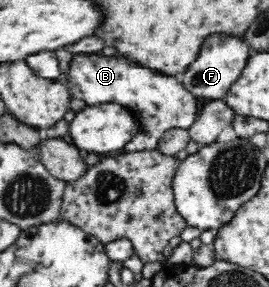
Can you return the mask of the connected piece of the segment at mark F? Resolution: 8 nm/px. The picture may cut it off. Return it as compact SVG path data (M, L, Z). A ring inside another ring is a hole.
M221 35L209 37L209 41L205 41L205 49L199 53L199 59L187 68L179 80L195 97L211 99L211 102L221 100L239 79L251 53L250 45L244 39Z

